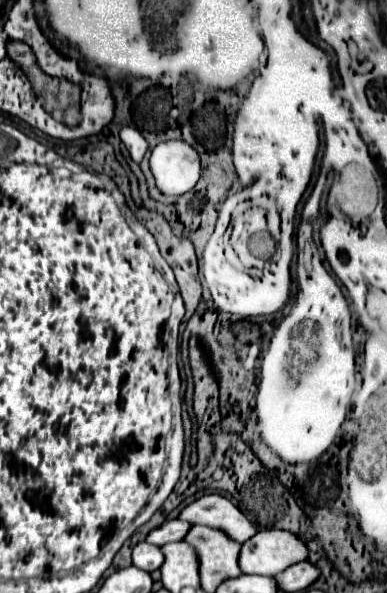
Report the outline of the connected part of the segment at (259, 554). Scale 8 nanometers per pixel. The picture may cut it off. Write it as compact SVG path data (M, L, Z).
M262 530L240 548L238 566L244 574L276 576L284 568L308 558L306 544L284 530Z

